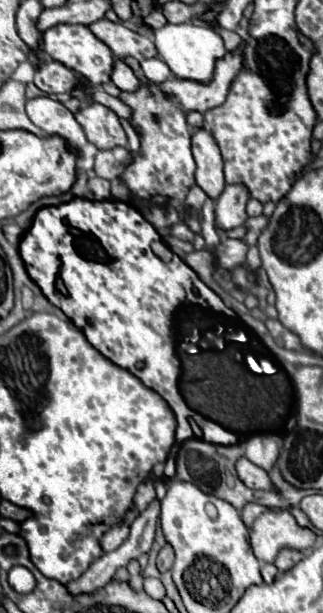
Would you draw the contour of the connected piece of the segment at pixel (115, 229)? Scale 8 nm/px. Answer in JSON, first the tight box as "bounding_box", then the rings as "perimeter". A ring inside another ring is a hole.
{"bounding_box":[18,197,238,449],"perimeter":[[[74,197],[72,201],[66,201],[62,205],[38,209],[32,219],[32,225],[20,237],[18,251],[32,281],[36,281],[36,285],[48,297],[48,301],[56,305],[86,335],[86,339],[92,345],[114,365],[130,371],[146,387],[154,389],[168,401],[168,405],[174,409],[178,419],[176,449],[182,445],[182,441],[192,437],[192,429],[188,423],[190,417],[198,423],[208,443],[234,445],[238,443],[238,435],[226,431],[214,421],[208,421],[206,417],[200,417],[200,413],[192,411],[184,403],[178,391],[180,361],[174,355],[174,337],[172,337],[172,311],[178,309],[182,303],[206,301],[208,307],[220,313],[226,313],[228,307],[208,285],[200,281],[200,277],[178,255],[174,255],[170,261],[162,261],[152,251],[154,241],[162,241],[162,239],[158,231],[142,217],[142,213],[136,207],[116,199],[90,201],[90,199]]]}

